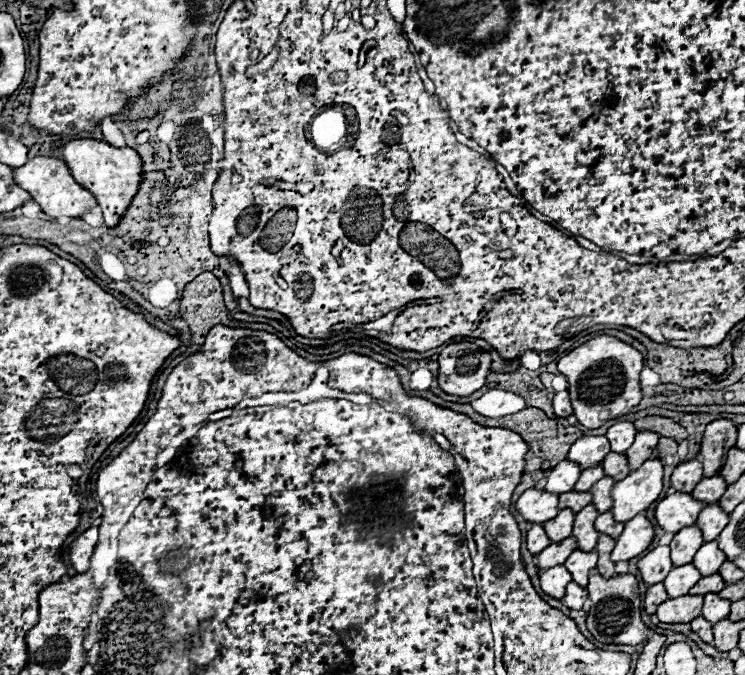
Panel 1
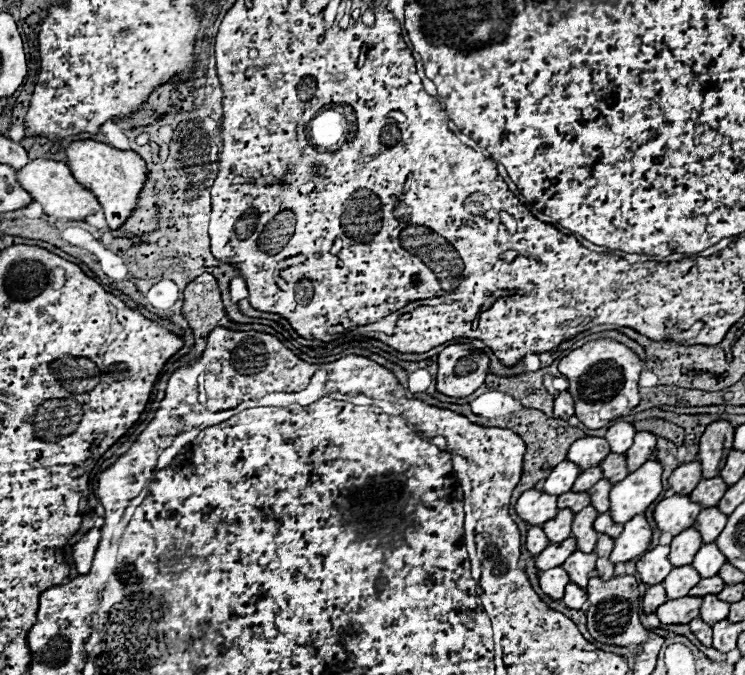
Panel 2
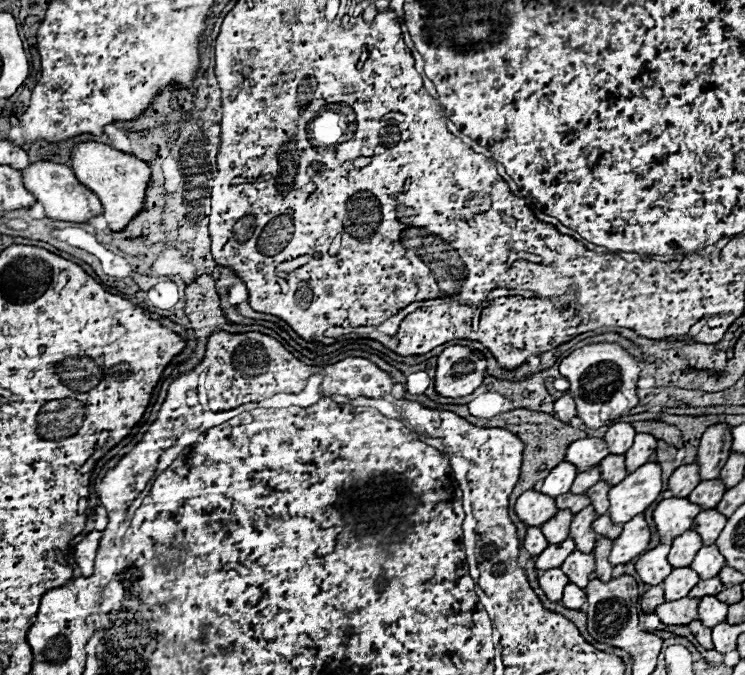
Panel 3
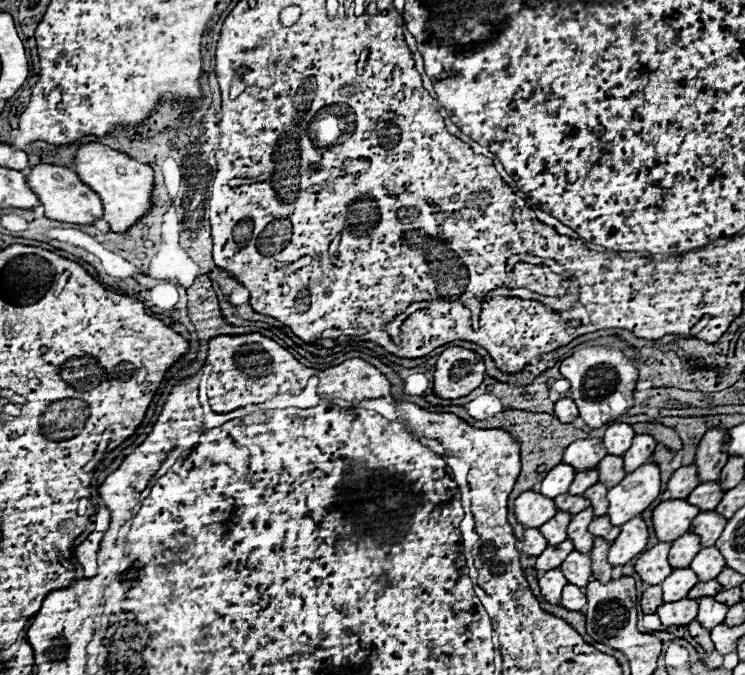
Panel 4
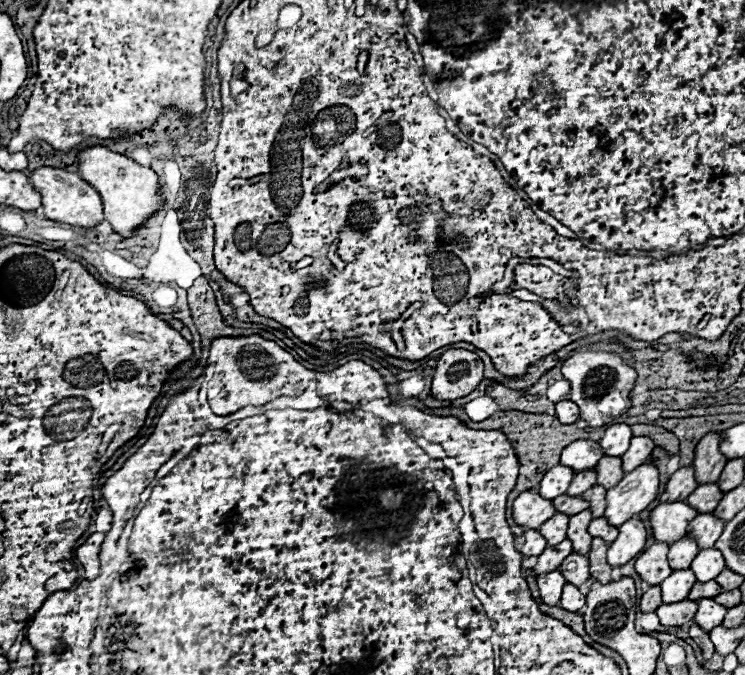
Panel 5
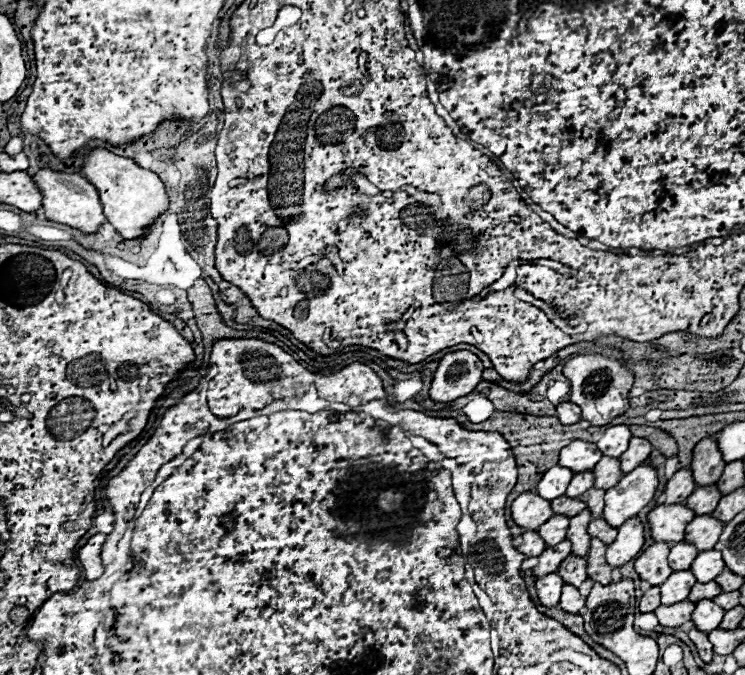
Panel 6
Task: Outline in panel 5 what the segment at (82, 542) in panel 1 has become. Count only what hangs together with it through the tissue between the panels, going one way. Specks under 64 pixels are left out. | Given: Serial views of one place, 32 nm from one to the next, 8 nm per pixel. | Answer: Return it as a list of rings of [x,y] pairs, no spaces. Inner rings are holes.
[[[94,532],[78,550],[76,550],[76,558],[80,560],[80,564],[84,566],[86,572],[86,580],[92,580],[100,574],[100,564],[98,564],[98,552],[100,552],[100,544],[104,540],[104,532]]]

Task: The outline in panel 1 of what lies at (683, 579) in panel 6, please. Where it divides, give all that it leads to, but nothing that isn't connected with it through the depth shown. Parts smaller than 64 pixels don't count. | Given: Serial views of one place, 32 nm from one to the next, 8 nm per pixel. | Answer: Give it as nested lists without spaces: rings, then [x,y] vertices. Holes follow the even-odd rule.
[[[684,564],[684,566],[676,566],[672,568],[672,572],[668,574],[668,578],[664,580],[664,586],[668,590],[670,598],[678,598],[688,594],[688,590],[702,578],[702,574],[692,566],[692,564]]]

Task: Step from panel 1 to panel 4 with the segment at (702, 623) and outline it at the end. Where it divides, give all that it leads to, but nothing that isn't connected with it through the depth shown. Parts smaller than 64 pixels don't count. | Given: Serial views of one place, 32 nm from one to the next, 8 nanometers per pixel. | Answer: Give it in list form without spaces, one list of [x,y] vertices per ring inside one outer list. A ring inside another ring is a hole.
[[[698,620],[690,622],[690,624],[688,624],[688,630],[690,630],[690,634],[696,638],[696,642],[698,642],[698,644],[700,644],[700,646],[702,646],[706,652],[712,652],[712,650],[714,650],[712,640],[710,640],[710,630],[702,628]]]

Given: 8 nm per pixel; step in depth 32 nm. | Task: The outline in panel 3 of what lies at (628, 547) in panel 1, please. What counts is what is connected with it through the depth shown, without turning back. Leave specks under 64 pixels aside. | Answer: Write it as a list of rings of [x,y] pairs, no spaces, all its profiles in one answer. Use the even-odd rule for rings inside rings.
[[[636,516],[630,522],[624,524],[622,534],[614,540],[612,552],[610,552],[610,562],[616,564],[626,564],[632,558],[644,554],[648,550],[650,542],[650,528],[644,520],[644,516]]]

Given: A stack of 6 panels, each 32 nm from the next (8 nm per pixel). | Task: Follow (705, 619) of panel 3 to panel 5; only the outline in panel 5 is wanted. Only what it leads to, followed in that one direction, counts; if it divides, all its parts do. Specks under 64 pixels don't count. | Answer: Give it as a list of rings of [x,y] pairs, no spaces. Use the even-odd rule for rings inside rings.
[[[702,598],[698,602],[698,612],[694,616],[694,622],[698,622],[704,630],[712,630],[716,626],[720,626],[720,622],[724,620],[728,608],[720,606],[718,602],[714,602],[712,598]]]

